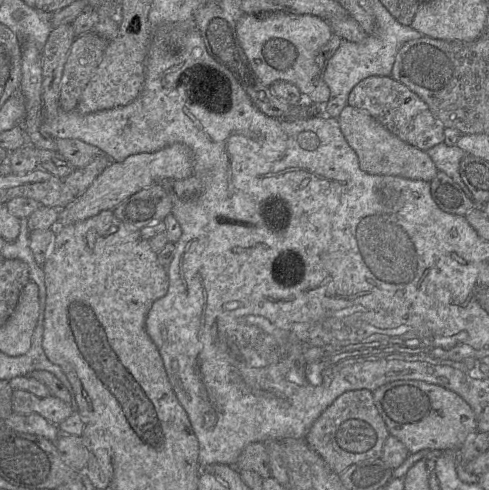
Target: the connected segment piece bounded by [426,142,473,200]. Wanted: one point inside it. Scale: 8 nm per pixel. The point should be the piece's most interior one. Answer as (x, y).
(447, 159)

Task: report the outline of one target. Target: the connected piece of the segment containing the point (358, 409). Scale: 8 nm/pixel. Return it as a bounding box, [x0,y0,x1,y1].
[304,390,388,474]

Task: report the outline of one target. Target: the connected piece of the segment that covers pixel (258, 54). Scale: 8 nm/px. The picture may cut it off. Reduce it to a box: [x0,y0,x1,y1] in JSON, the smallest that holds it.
[237,14,334,106]

